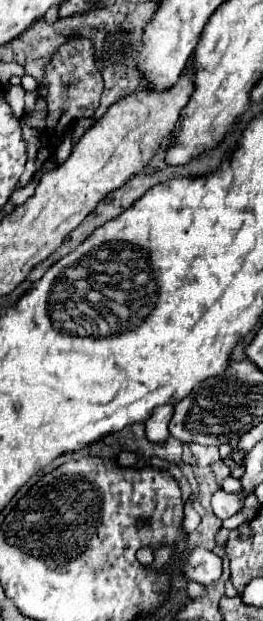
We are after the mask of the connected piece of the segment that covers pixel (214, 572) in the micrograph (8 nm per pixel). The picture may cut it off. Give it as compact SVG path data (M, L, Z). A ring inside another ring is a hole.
M196 549L190 553L188 565L184 567L186 577L192 581L198 581L200 585L208 587L216 583L222 575L222 559L214 551Z

